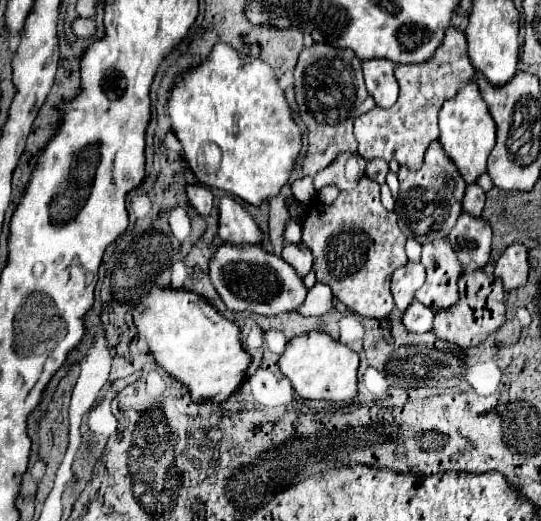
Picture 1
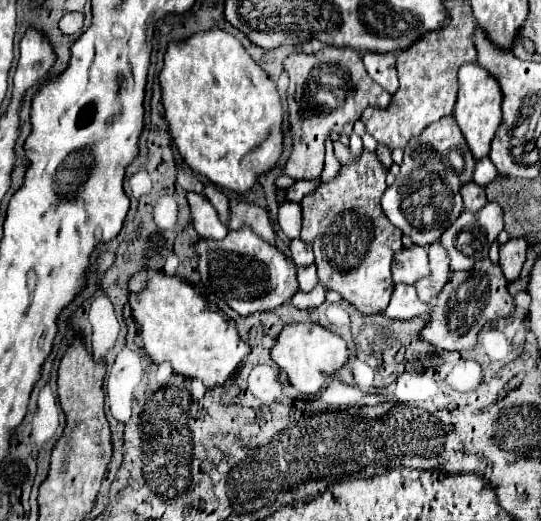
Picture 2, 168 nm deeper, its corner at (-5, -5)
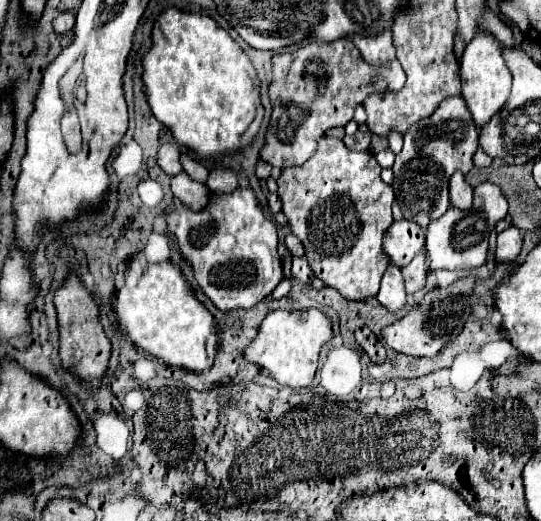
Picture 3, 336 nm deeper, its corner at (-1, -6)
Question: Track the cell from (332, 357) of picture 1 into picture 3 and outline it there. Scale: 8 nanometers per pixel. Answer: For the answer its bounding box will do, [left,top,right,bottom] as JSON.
[245,309,333,389]

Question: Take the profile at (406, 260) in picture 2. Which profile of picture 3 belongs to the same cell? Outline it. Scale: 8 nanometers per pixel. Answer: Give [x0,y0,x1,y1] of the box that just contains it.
[383,221,425,269]

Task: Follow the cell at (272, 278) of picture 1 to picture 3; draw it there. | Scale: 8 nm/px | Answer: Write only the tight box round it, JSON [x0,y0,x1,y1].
[167,189,283,311]

